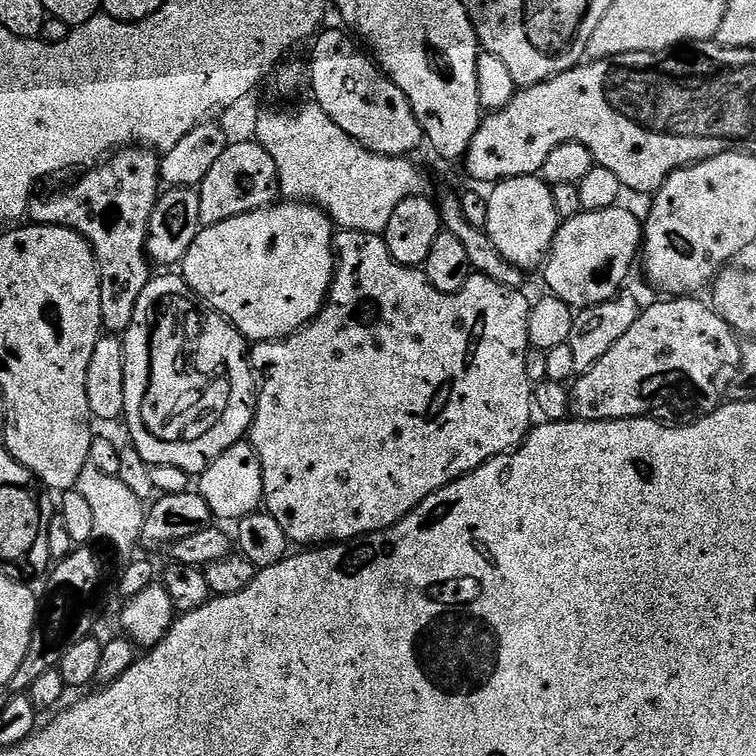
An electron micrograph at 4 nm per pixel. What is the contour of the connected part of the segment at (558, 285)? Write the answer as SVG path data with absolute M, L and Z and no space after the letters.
M625 206L607 208L597 212L580 211L578 215L563 221L556 232L546 263L543 265L544 280L548 283L547 291L553 296L562 298L573 310L589 308L595 304L606 302L614 298L623 288L624 279L632 268L632 263L637 263L638 253L642 248L642 220L636 217Z

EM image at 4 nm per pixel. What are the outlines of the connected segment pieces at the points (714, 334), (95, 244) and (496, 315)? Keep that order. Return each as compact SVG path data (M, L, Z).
M700 298L660 299L664 300L649 308L647 305L634 326L571 385L575 419L630 420L649 416L661 422L684 422L720 407L724 391L735 382L741 367L738 333L715 308L696 300Z
M129 146L117 151L107 162L85 171L83 173L85 176L73 188L64 188L53 196L42 197L41 200L40 197L33 199L30 205L31 223L53 224L69 228L88 240L92 253L96 255L96 264L100 267L102 324L112 334L123 334L128 331L130 322L134 318L138 298L154 276L148 254L148 227L156 209L156 201L162 195L161 161L161 157L153 149Z
M341 231L336 240L336 248L338 251L338 265L334 277L335 283L337 285L356 284L356 296L358 299L364 300L361 302L360 308L356 308L355 298L348 296L346 289L337 287L329 295L323 311L320 312L319 316L307 328L297 332L294 336L289 336L286 340L257 343L250 352L253 369L257 373L264 372L264 380L262 376L262 383L259 385L258 395L256 397L256 416L252 420L250 429L250 443L253 450L258 454L258 458L262 462L262 470L264 471L264 504L266 505L266 512L277 520L278 525L285 531L289 541L293 545L300 544L296 546L328 546L333 542L356 542L361 538L371 536L374 532L385 532L388 528L394 527L401 518L410 515L427 496L434 494L439 488L444 488L448 484L454 483L455 480L459 480L460 477L468 475L475 468L480 468L488 460L495 458L495 456L503 456L504 453L519 448L524 443L530 431L530 425L533 423L533 421L531 422L532 416L534 417L534 385L528 380L526 374L526 356L530 349L528 343L528 310L530 300L527 300L523 296L525 294L523 291L502 286L486 275L472 274L472 277L468 281L466 281L467 279L463 281L463 284L465 283L464 288L458 289L457 292L443 292L442 289L435 288L432 285L435 283L430 279L427 271L421 270L416 266L399 264L388 253L388 247L386 246L383 235L375 232Z

